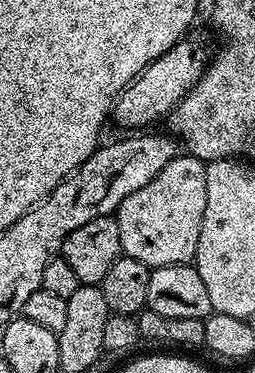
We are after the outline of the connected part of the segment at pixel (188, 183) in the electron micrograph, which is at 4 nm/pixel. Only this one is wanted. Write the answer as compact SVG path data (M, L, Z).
M180 154L151 182L133 190L119 211L114 213L121 230L122 255L137 258L148 268L170 264L191 264L201 234L201 218L205 218L205 178L207 164L190 154Z

